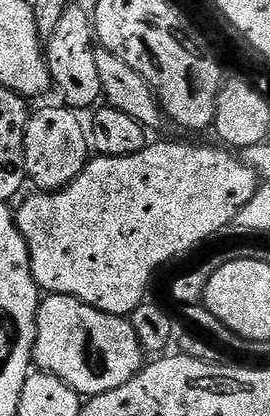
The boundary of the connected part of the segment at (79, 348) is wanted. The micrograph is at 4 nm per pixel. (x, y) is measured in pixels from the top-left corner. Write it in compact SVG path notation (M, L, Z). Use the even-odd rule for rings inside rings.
M54 293L40 302L32 360L39 372L62 379L81 398L91 399L130 383L144 368L146 354L128 317L115 317L70 295Z

